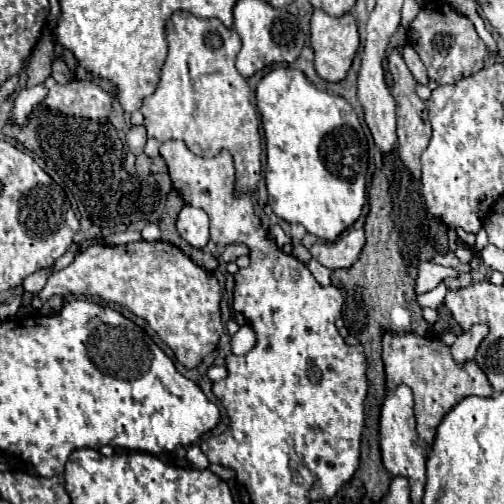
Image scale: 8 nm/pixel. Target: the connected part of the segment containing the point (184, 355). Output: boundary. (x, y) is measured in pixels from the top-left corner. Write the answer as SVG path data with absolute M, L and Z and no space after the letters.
M136 241L116 247L90 245L72 265L52 273L36 297L48 301L52 295L66 297L70 293L100 297L142 317L186 369L198 367L216 349L224 333L220 313L222 285L210 271L198 267L176 245L166 241Z

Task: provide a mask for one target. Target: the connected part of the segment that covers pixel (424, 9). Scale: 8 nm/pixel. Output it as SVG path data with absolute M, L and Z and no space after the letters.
M430 1L420 7L420 13L408 29L408 43L416 49L428 69L428 77L436 83L456 83L460 75L472 75L480 71L488 51L472 21L444 1Z

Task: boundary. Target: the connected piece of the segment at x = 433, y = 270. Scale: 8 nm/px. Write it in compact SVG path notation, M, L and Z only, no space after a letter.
M420 263L418 267L418 279L416 279L416 291L418 293L428 293L432 291L442 279L446 277L456 277L458 273L454 269L446 269L442 265L436 265L436 263Z

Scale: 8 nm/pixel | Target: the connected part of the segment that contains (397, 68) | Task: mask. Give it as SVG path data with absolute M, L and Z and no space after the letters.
M392 49L392 53L388 55L388 69L392 73L394 85L392 85L392 95L396 99L396 115L398 115L398 153L400 159L404 161L404 165L408 167L408 171L412 173L414 179L420 179L420 155L422 151L428 147L430 135L432 135L432 127L430 127L430 119L428 119L428 109L424 107L424 101L416 95L416 81L412 77L412 73L408 71L402 55Z

